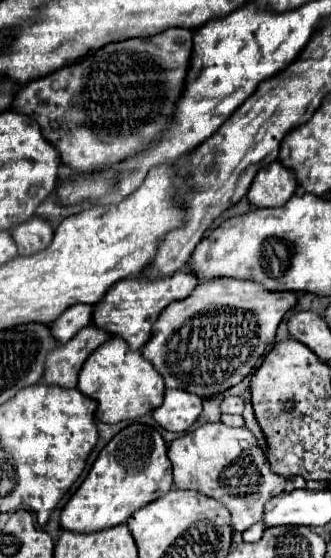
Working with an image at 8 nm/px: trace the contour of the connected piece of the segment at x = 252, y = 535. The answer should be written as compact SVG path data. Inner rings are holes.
M258 521L248 531L244 531L242 537L244 537L244 541L260 541L260 537L262 537L264 531L266 531L266 523L264 521Z

